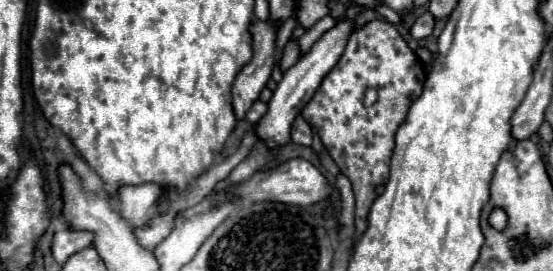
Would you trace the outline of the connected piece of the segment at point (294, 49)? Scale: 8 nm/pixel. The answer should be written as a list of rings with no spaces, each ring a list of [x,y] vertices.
[[[290,39],[284,47],[282,59],[280,59],[280,71],[288,71],[296,61],[300,59],[300,47],[298,47],[298,39]]]

